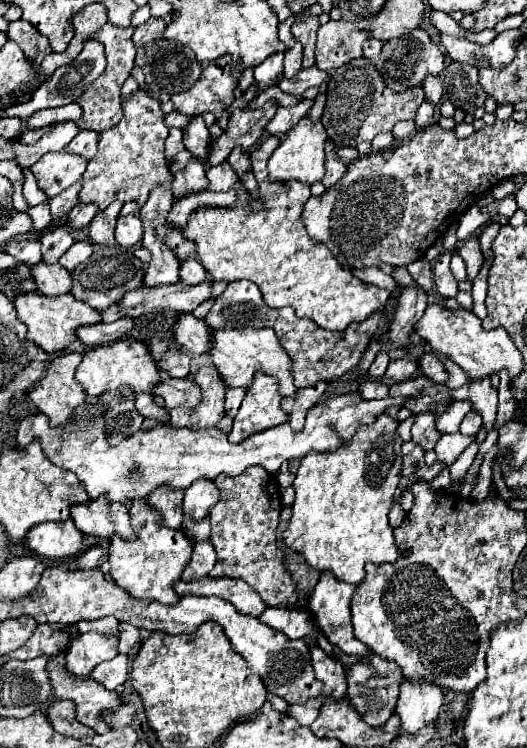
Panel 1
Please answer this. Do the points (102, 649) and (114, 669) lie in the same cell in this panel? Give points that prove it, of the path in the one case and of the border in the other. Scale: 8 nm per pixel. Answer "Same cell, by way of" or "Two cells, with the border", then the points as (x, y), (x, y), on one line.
Two cells, with the border (88, 675), (93, 671), (93, 668), (95, 668), (97, 664), (113, 660), (113, 658), (116, 658), (117, 654), (120, 653)

